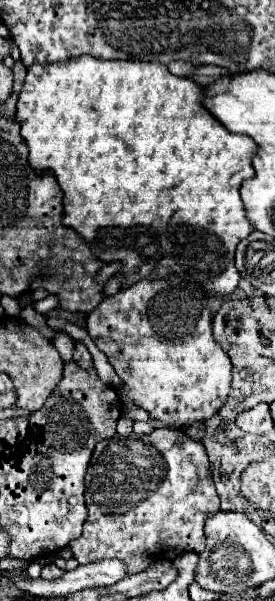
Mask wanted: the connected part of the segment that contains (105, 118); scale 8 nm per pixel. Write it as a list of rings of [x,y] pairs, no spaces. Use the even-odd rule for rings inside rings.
[[[78,56],[60,66],[32,66],[28,68],[26,82],[22,86],[16,118],[22,126],[22,138],[28,142],[30,154],[28,162],[34,170],[52,170],[60,190],[64,192],[64,222],[84,236],[90,244],[92,254],[102,262],[122,262],[122,272],[126,274],[126,282],[122,286],[130,286],[144,278],[158,278],[160,274],[190,274],[194,276],[208,294],[226,296],[236,290],[240,274],[234,266],[234,250],[242,238],[254,230],[246,218],[244,202],[240,198],[240,186],[246,178],[254,178],[252,158],[258,152],[258,144],[250,136],[228,132],[202,104],[204,86],[194,82],[192,78],[180,78],[170,74],[168,66],[160,62],[138,62],[138,60],[96,60],[92,56]]]

